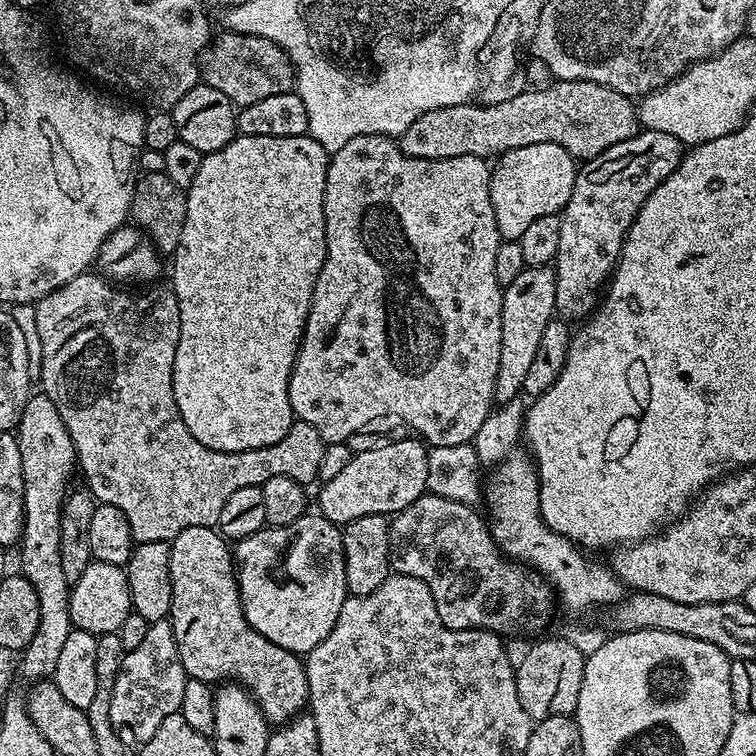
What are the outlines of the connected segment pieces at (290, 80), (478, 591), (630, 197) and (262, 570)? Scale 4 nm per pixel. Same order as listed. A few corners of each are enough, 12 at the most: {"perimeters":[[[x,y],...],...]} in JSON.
{"perimeters":[[[213,35],[200,79],[243,106],[296,87],[270,38]],[[470,504],[391,517],[393,573],[450,630],[540,632],[558,600]],[[641,130],[579,165],[556,311],[595,309],[638,210],[685,151]],[[305,514],[235,541],[246,622],[307,654],[349,594],[344,538]]]}

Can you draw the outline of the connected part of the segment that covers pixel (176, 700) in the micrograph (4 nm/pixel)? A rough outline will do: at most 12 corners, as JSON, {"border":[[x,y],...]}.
{"border":[[171,619],[125,652],[110,722],[129,746],[180,710],[189,679]]}

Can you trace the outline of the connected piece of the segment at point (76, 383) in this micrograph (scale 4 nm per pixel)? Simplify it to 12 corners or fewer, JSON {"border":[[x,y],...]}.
{"border":[[89,270],[35,303],[38,384],[136,544],[318,477],[296,420],[210,450],[174,402],[171,287]]}

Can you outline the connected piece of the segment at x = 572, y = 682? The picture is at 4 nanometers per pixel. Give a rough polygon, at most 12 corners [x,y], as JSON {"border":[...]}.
{"border":[[552,636],[515,665],[533,722],[572,716],[586,653]]}

